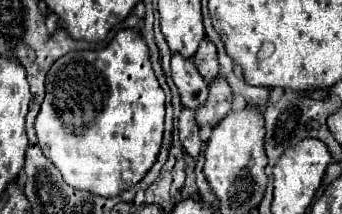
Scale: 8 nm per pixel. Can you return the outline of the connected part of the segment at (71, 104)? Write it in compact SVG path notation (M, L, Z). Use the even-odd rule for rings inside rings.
M124 28L102 50L70 52L58 58L46 76L46 98L36 116L38 144L74 190L112 198L140 182L158 158L164 132L164 92L150 66L148 46L140 32Z

